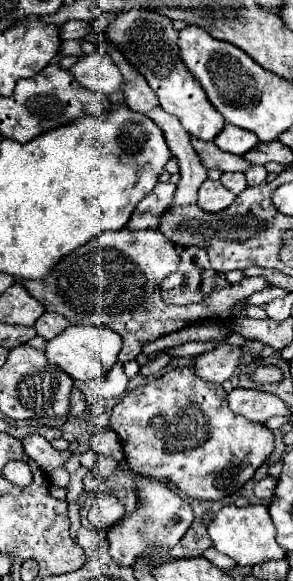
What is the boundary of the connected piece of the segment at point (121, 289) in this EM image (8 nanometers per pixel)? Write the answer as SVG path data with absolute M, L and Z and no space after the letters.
M158 230L102 232L96 240L90 240L84 248L78 248L78 252L72 252L72 256L66 256L60 264L56 264L56 268L48 274L48 280L22 280L22 284L48 312L58 312L78 326L100 324L120 334L120 362L136 360L144 342L176 332L190 322L212 316L228 320L230 308L238 300L272 286L262 276L245 277L236 286L230 286L226 284L224 274L220 274L214 294L208 296L204 304L166 306L160 298L160 282L178 268L178 262L180 258L176 246Z

